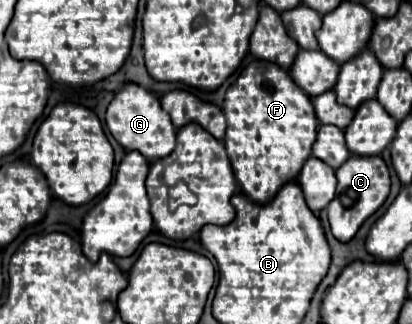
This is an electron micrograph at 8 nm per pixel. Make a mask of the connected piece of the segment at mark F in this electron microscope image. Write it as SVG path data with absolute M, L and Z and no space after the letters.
M253 60L247 68L243 68L237 82L229 86L222 110L227 118L227 134L223 142L227 148L235 178L239 180L241 188L247 192L247 196L253 202L257 204L271 202L283 184L297 180L305 160L311 156L311 146L315 142L317 126L319 126L311 98L291 80L287 70L265 60Z

